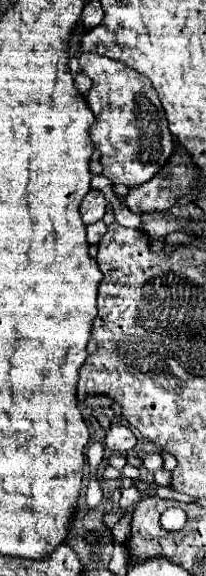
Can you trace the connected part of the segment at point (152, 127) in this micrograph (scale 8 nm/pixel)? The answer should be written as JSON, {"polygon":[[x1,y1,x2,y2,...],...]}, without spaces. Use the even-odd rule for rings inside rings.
{"polygon":[[82,53,80,69,92,79,86,103,96,115,96,121,90,127,90,139,94,149,100,151,102,175,114,185,120,183,126,187,150,181,176,151,164,109,152,91,152,83,124,63,96,53]]}

